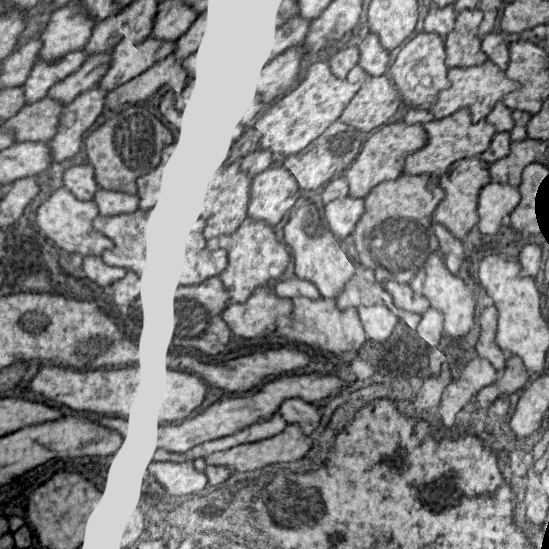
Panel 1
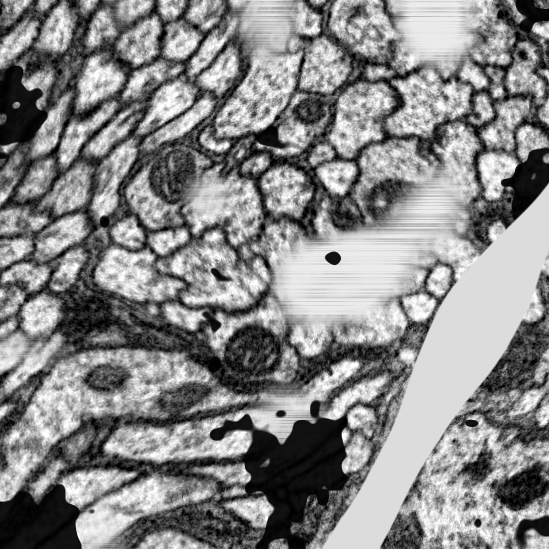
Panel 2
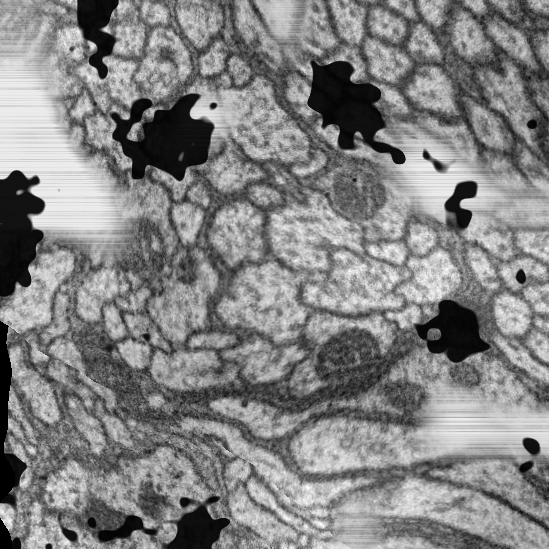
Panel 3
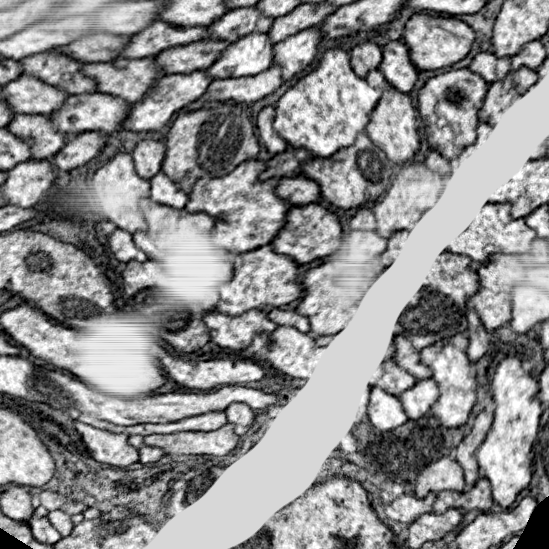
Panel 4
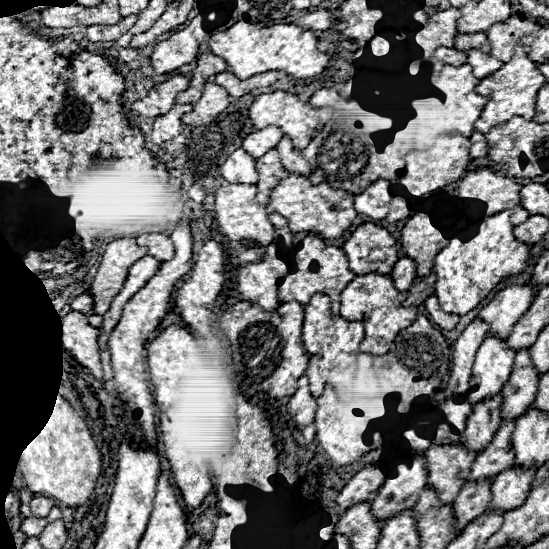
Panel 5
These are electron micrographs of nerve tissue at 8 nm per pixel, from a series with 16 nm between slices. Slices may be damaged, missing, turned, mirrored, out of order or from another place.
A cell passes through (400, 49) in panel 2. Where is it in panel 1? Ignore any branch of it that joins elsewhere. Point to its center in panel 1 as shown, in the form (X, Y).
(478, 88)

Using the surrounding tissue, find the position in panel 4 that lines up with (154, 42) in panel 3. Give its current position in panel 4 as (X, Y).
(474, 93)

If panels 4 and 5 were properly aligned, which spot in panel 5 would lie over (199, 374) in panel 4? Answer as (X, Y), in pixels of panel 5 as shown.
(196, 298)

